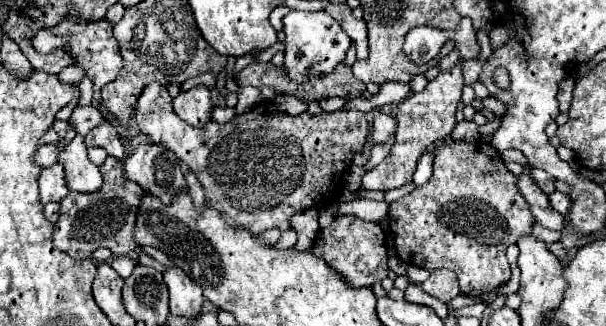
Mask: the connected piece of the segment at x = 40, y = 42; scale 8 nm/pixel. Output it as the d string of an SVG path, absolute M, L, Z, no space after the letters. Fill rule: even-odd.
M73 17L65 19L63 23L59 23L59 27L55 29L47 29L47 31L39 31L35 37L33 37L33 45L37 51L41 53L49 53L53 51L55 47L67 47L73 55L75 55L75 63L79 63L85 71L87 71L87 77L93 81L93 105L99 108L101 102L101 87L109 81L113 81L121 67L123 67L123 57L119 53L119 45L117 45L117 39L113 37L113 29L111 25L101 19L101 21L95 21L95 23L75 23Z

